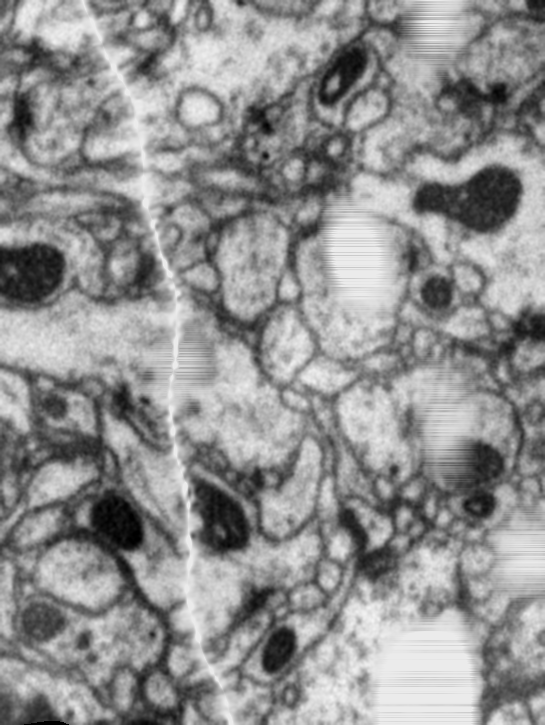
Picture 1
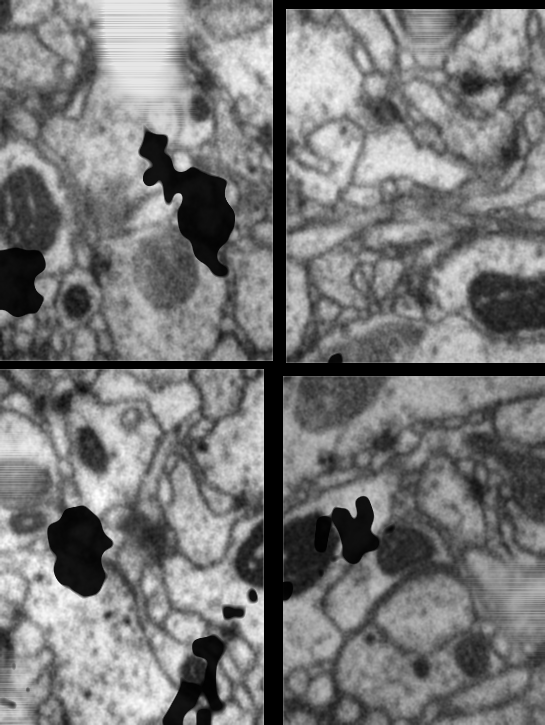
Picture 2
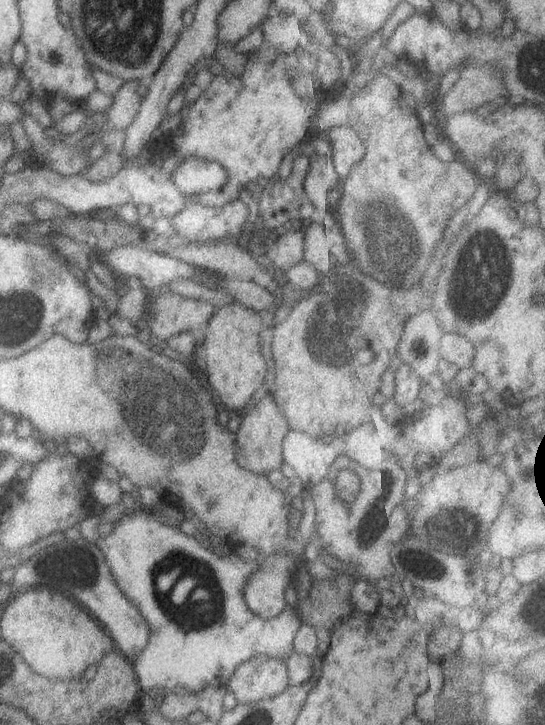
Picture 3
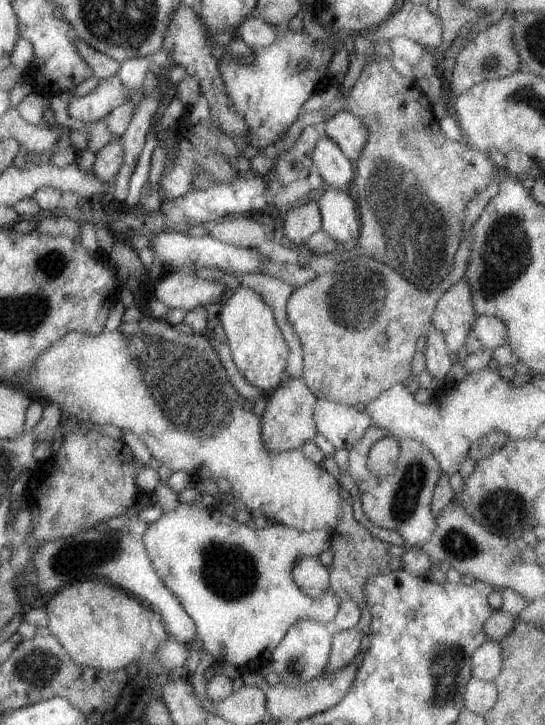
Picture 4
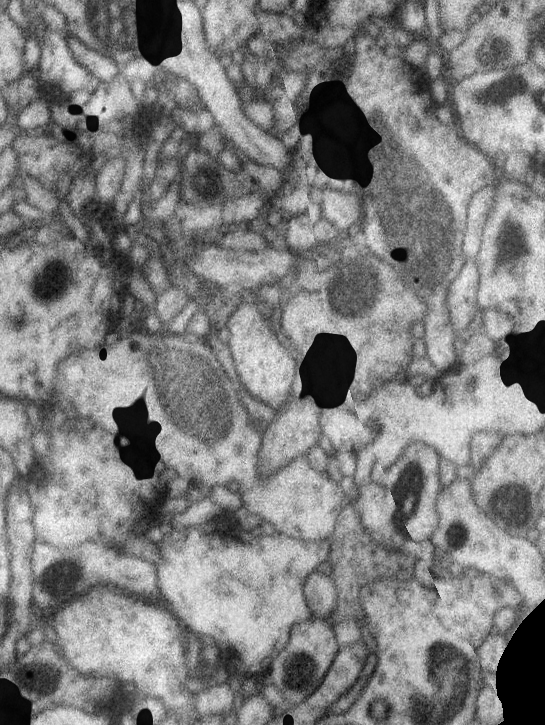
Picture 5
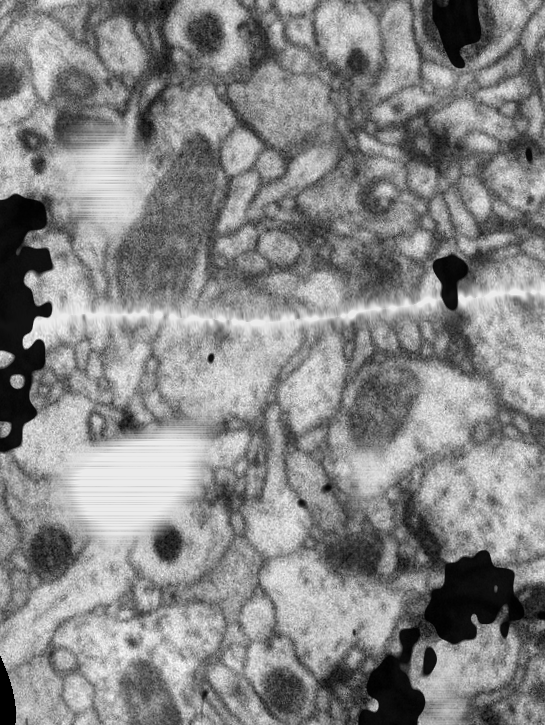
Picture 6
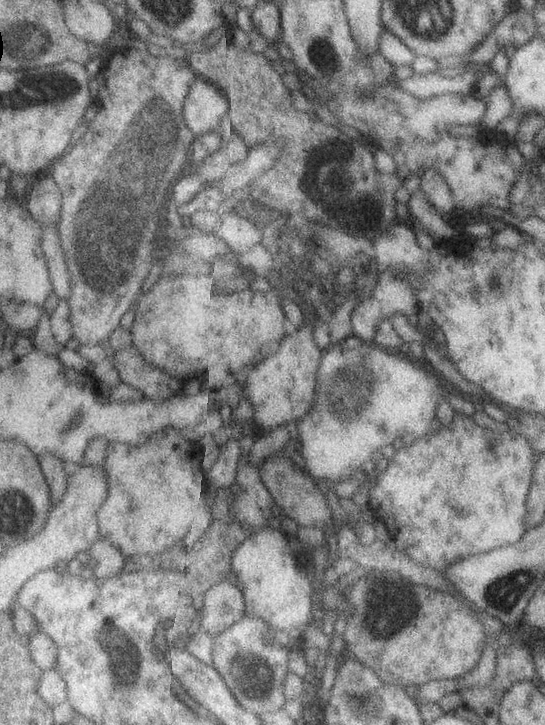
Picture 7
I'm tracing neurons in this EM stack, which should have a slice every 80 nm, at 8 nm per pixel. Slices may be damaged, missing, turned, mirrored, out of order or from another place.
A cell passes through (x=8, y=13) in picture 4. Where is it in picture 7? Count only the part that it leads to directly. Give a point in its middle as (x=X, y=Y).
(x=537, y=76)

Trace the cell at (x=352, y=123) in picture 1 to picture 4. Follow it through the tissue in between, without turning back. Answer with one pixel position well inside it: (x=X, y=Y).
(x=347, y=131)

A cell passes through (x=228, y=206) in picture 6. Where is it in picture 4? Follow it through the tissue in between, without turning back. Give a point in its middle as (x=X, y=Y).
(x=335, y=170)

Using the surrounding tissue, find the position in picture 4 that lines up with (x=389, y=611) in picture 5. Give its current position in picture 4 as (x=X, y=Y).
(x=386, y=603)

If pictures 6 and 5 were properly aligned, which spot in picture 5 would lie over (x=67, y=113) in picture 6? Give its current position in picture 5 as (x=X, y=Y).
(x=510, y=76)

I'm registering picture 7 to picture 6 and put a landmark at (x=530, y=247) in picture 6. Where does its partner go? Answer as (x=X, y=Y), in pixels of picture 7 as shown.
(x=492, y=236)

